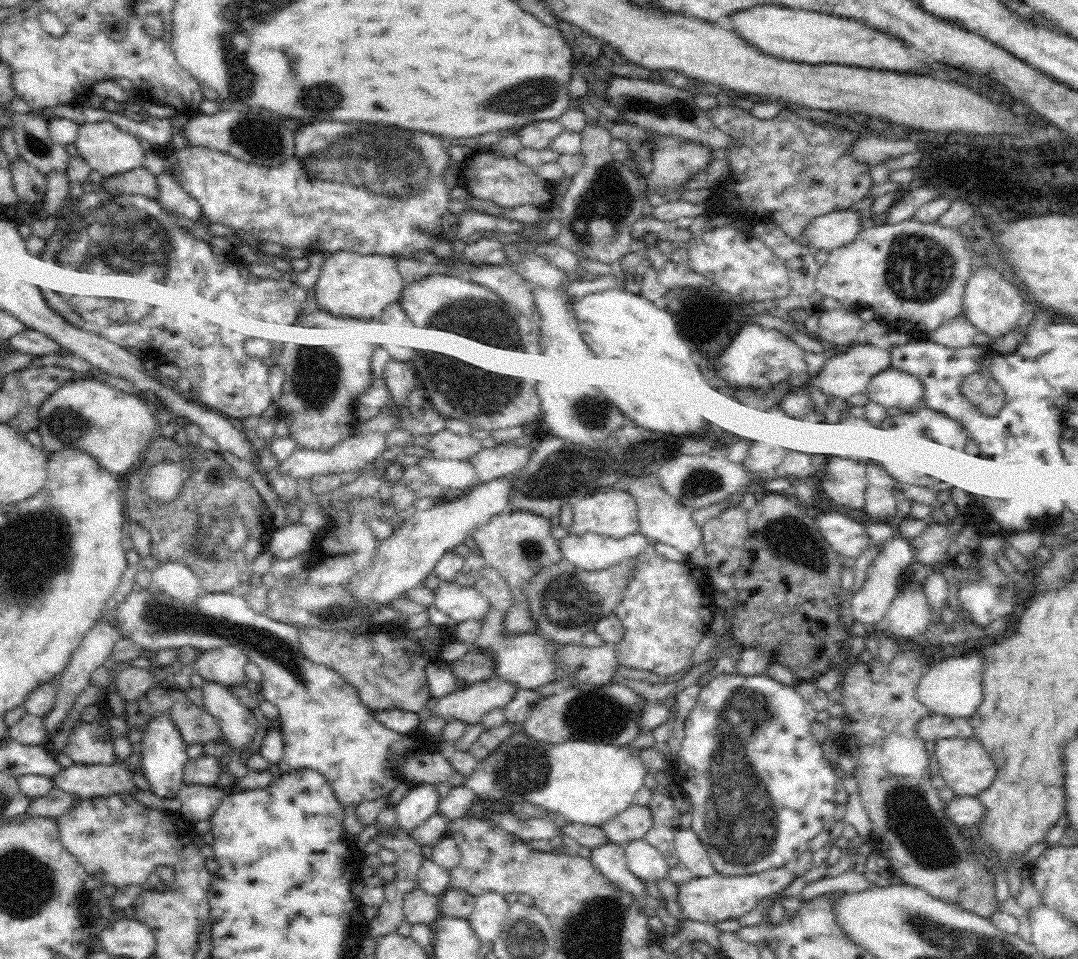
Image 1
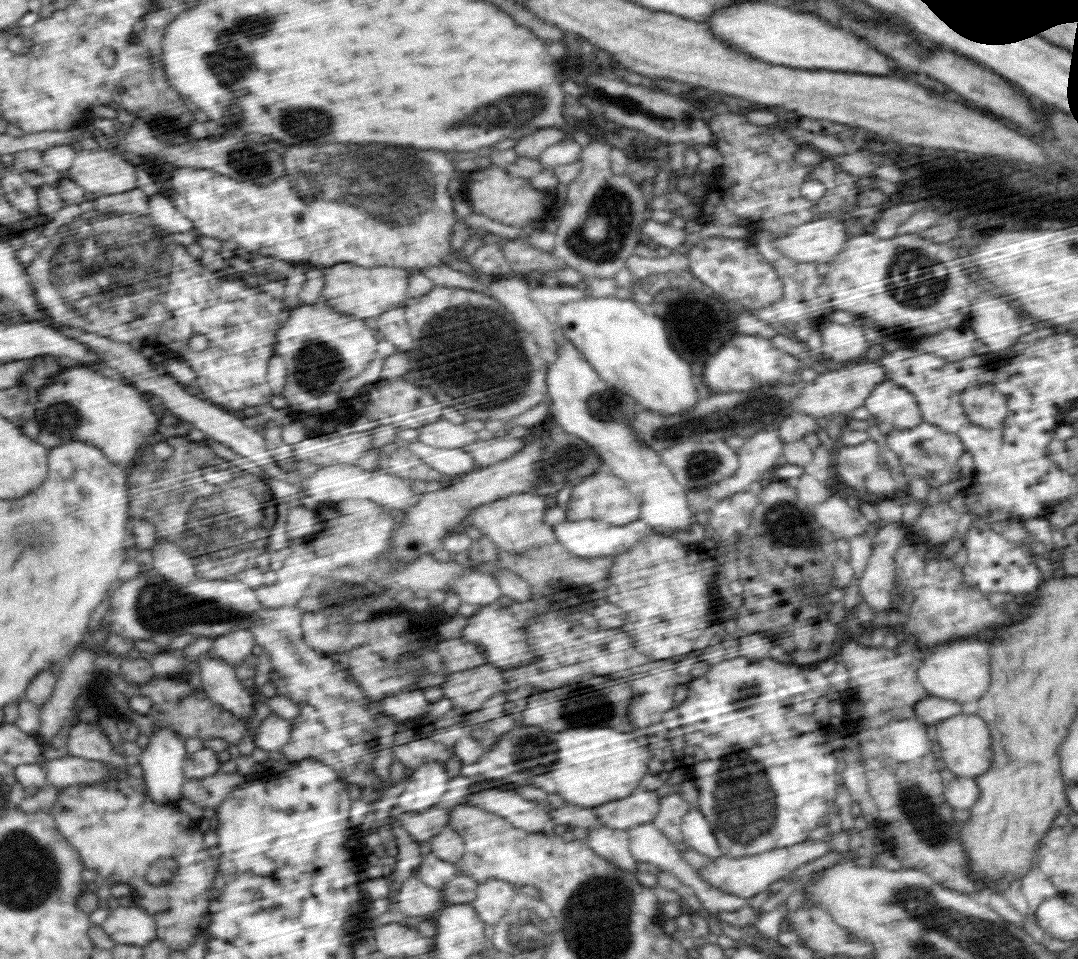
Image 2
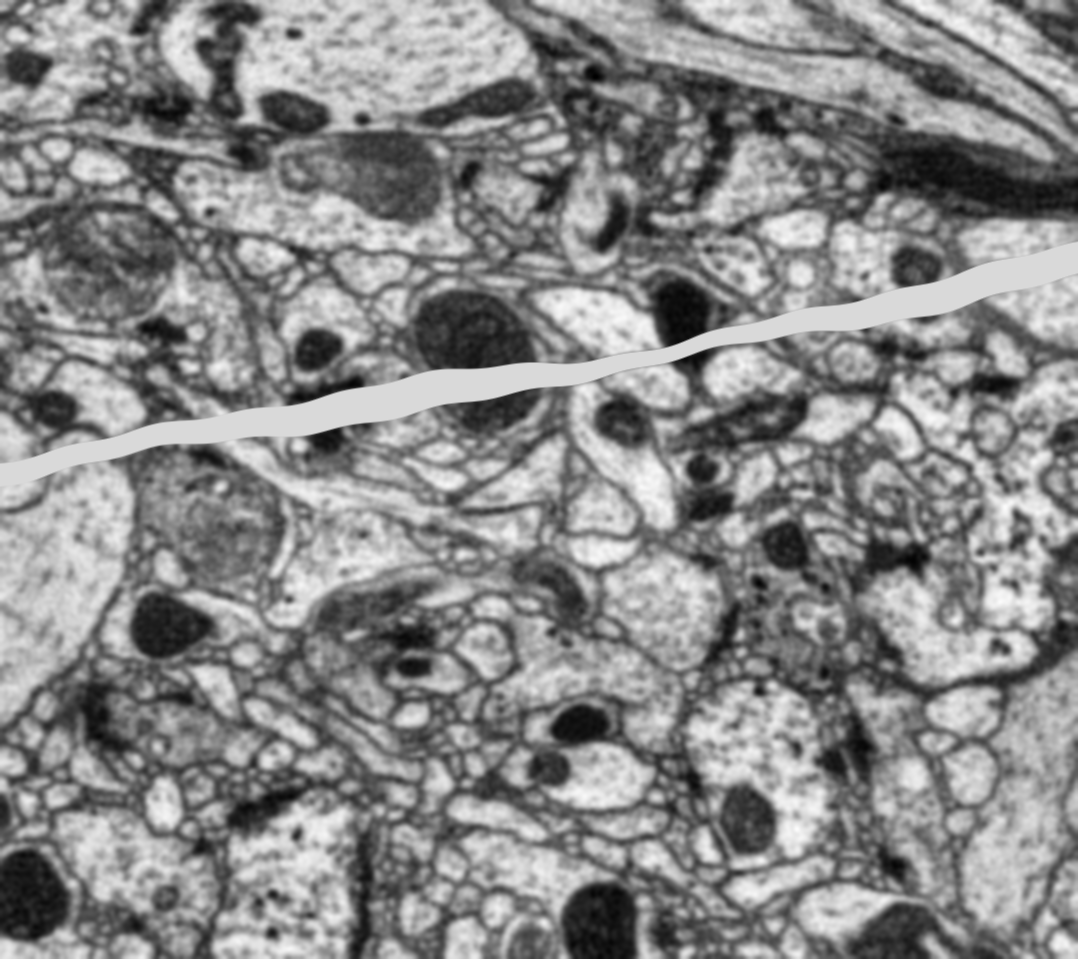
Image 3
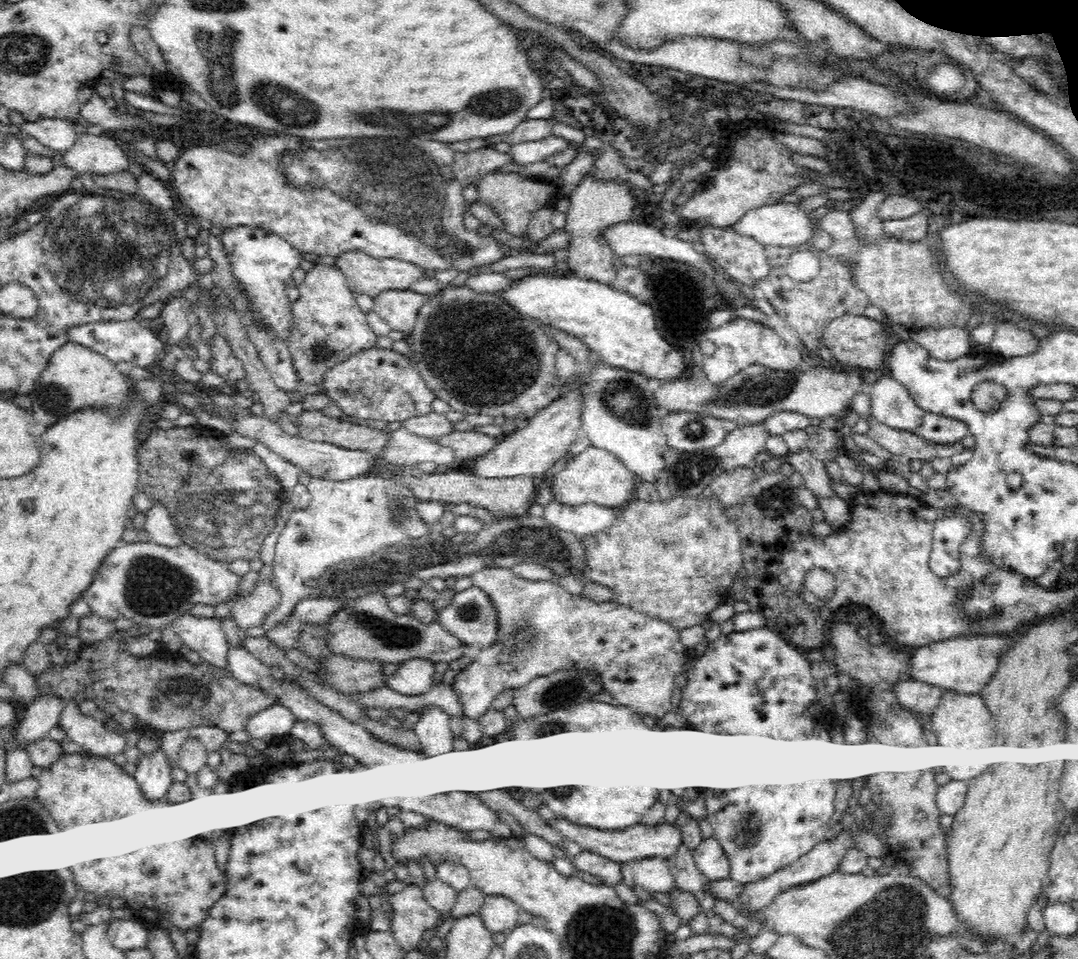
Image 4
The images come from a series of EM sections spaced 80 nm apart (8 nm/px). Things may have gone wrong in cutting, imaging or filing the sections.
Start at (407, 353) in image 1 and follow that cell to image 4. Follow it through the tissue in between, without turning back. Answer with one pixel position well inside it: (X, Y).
(398, 309)

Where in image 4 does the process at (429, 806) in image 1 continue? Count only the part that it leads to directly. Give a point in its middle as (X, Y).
(433, 726)

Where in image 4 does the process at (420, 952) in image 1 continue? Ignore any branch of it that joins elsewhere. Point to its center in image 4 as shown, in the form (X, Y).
(381, 946)

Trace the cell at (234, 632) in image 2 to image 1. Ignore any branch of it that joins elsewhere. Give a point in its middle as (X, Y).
(226, 666)

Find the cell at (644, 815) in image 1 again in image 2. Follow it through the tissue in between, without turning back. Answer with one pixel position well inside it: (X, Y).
(642, 807)

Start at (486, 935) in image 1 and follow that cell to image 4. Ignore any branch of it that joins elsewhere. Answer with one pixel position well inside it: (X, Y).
(499, 913)

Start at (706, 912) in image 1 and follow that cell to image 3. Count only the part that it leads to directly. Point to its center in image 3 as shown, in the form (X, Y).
(747, 891)

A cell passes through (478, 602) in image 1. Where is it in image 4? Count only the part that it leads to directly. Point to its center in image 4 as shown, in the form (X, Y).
(543, 630)

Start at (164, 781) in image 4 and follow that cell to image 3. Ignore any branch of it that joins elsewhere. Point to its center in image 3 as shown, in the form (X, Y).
(164, 800)

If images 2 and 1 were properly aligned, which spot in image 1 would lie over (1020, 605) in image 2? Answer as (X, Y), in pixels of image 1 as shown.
(1016, 626)

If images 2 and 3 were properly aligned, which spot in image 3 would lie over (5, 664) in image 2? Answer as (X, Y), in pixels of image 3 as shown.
(9, 686)

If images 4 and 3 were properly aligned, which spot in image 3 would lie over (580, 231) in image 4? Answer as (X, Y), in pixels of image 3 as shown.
(579, 232)

